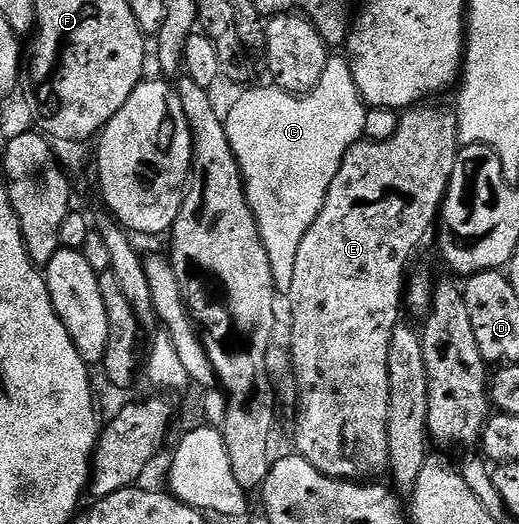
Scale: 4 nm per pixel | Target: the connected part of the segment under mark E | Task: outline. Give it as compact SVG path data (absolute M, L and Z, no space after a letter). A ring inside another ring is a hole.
M415 105L403 112L400 115L400 122L396 133L392 133L392 137L388 137L388 141L380 141L372 143L369 141L359 141L353 147L348 149L348 153L344 157L344 161L340 165L340 169L336 173L336 177L332 177L332 185L326 194L324 205L318 208L318 216L316 221L312 221L312 225L308 229L308 233L304 233L304 241L300 241L300 249L296 253L296 269L292 272L292 289L288 292L290 299L290 315L294 320L290 323L290 363L294 366L294 383L298 386L298 415L299 419L294 423L294 443L297 454L303 455L312 466L321 475L327 475L333 479L345 479L347 481L374 481L377 475L385 476L387 474L390 458L388 457L388 341L392 341L392 333L400 326L398 319L398 310L403 310L404 307L404 284L407 282L408 274L406 275L406 262L410 259L410 254L417 249L422 243L422 238L426 234L431 234L432 228L435 226L438 218L438 212L442 210L442 200L446 198L446 190L450 184L452 177L452 169L458 160L460 144L458 141L458 116L453 110L450 111L446 107L426 107L430 105Z

